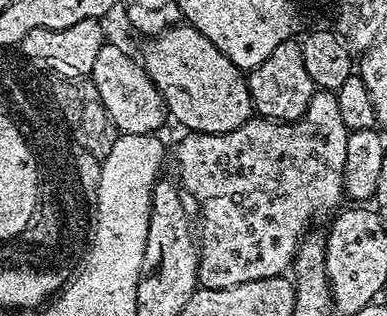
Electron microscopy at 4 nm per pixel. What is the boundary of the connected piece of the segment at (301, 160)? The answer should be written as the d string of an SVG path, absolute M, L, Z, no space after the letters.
M314 92L307 111L297 121L282 123L254 116L235 127L235 131L189 131L184 135L177 145L175 177L201 208L197 280L202 289L239 287L239 283L282 276L292 266L301 238L312 226L309 224L336 214L345 197L343 163L347 161L350 132L343 123L336 92Z

